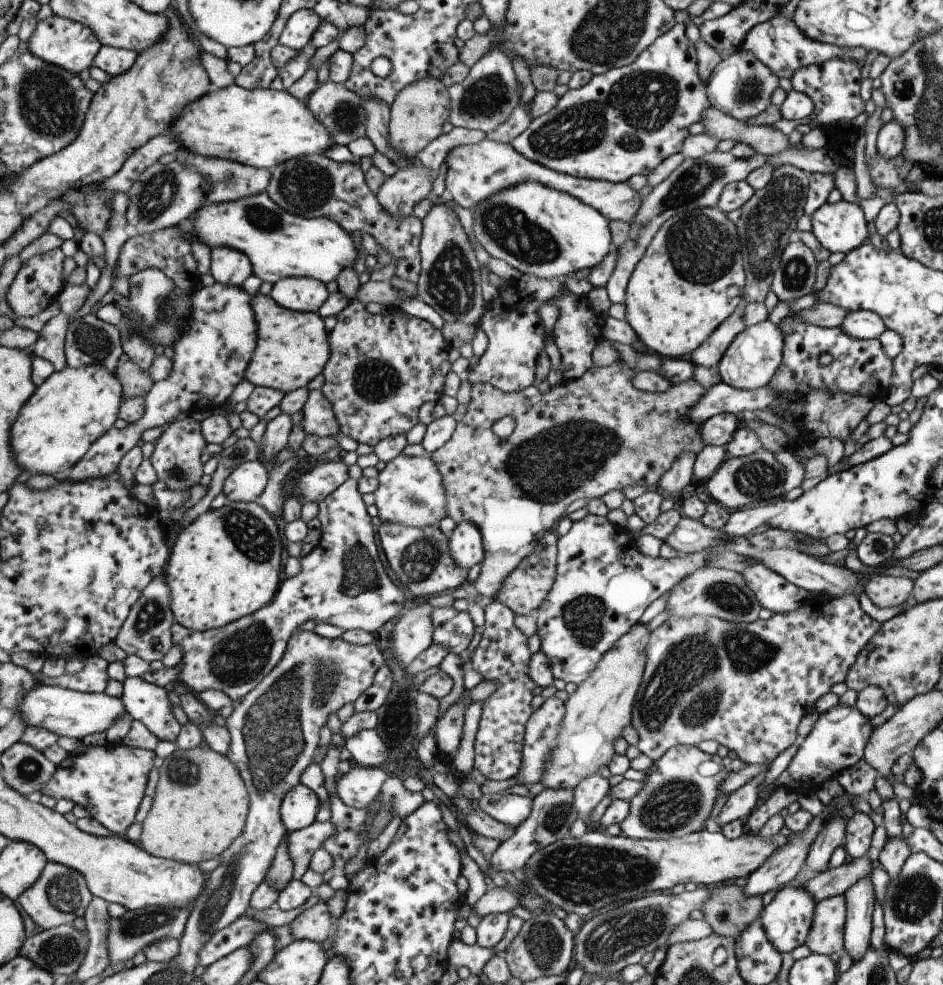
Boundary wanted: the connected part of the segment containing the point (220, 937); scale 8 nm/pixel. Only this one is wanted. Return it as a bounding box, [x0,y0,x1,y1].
[200,915,267,968]

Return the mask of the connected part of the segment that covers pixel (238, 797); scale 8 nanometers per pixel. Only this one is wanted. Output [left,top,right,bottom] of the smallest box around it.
[139,744,250,866]

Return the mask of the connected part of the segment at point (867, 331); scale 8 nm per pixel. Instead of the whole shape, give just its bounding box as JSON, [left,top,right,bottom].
[838,309,885,340]

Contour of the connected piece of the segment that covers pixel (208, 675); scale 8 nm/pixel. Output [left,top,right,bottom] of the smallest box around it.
[172,478,405,704]

